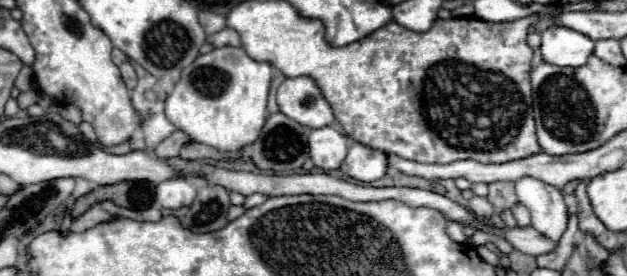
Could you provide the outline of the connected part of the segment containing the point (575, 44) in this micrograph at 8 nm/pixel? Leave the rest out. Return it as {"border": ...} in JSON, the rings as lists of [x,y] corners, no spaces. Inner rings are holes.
{"border":[[[549,26],[541,38],[543,60],[557,66],[579,68],[587,62],[595,48],[595,42],[589,36],[563,26]]]}

